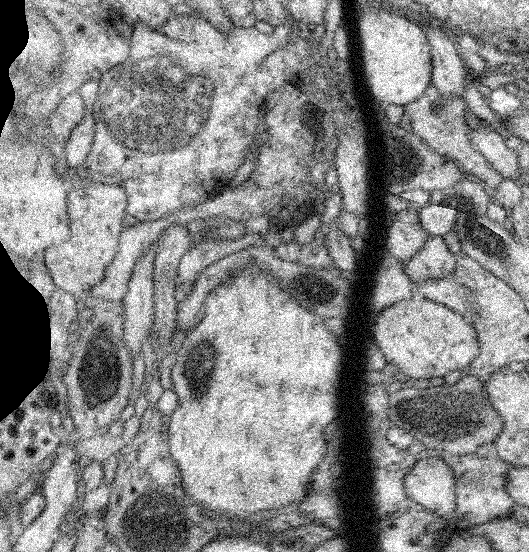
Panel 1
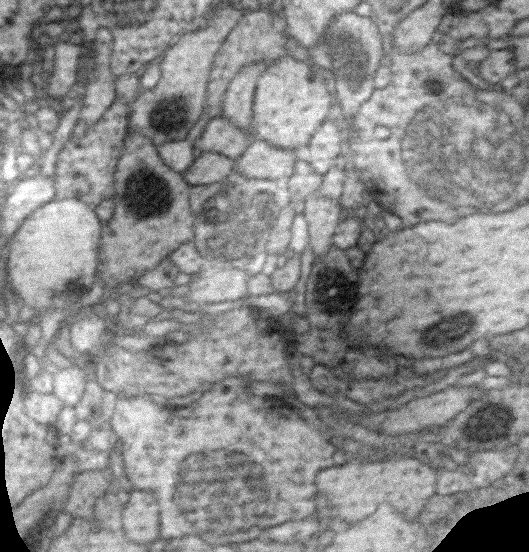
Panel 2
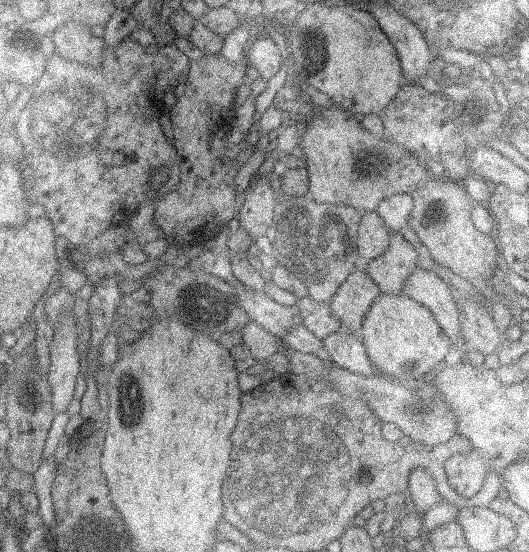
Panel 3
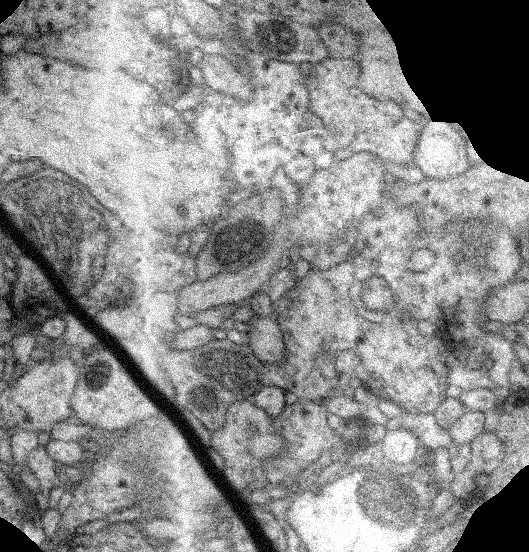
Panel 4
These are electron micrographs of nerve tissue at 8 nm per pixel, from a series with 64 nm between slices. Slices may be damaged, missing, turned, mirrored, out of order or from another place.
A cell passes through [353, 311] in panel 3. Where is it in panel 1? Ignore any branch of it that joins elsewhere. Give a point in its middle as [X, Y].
[389, 285]

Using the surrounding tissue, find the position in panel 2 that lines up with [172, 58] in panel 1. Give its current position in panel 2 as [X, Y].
[173, 500]

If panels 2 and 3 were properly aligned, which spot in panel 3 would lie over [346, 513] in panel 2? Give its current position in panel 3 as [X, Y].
[1, 227]

